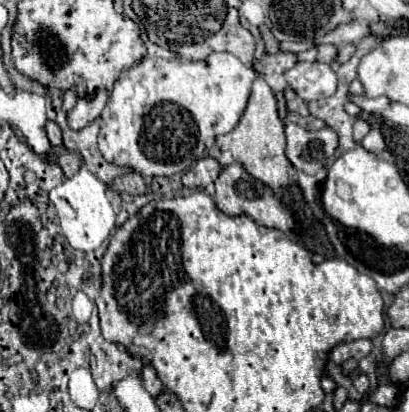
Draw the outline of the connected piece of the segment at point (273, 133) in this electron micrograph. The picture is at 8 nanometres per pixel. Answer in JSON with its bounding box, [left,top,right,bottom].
[215,75,291,191]

